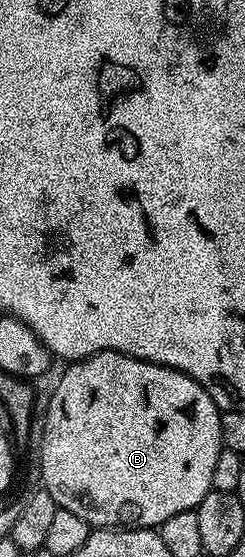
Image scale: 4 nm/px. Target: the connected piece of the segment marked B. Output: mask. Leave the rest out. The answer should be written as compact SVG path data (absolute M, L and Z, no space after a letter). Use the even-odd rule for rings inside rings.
M98 352L86 356L83 360L68 363L59 381L54 381L52 398L49 402L45 418L44 438L37 447L39 453L39 472L43 475L42 487L53 498L59 507L69 510L69 514L77 514L77 518L85 518L85 522L96 528L149 528L158 529L165 518L173 518L173 514L181 514L198 509L200 502L210 492L213 482L213 466L217 466L219 453L223 451L221 438L221 409L213 402L207 390L196 380L189 378L176 368L166 368L160 364L150 364L120 352Z

